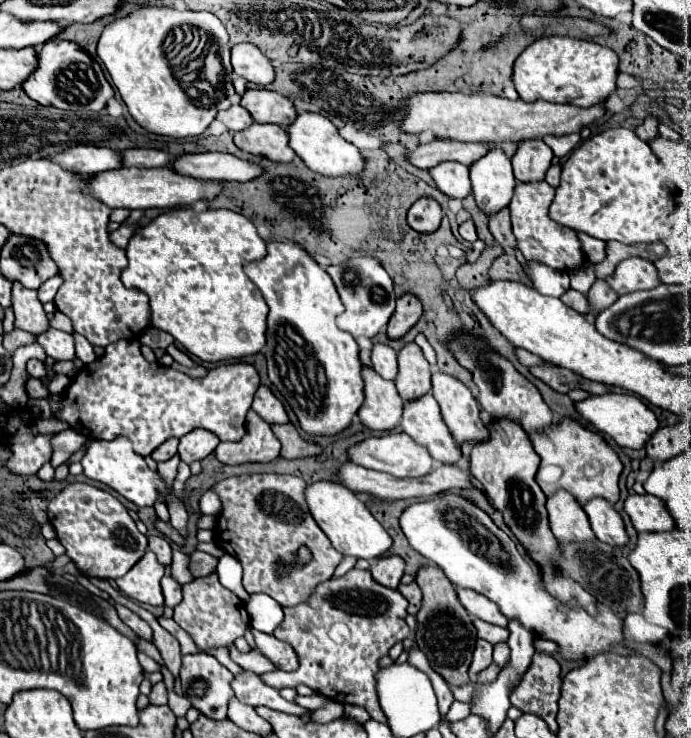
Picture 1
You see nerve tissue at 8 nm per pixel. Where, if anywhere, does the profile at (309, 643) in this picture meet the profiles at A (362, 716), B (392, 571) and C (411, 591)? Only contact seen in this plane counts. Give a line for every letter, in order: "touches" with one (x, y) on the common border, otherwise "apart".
A: touches (360, 706)
B: touches (379, 582)
C: touches (405, 599)

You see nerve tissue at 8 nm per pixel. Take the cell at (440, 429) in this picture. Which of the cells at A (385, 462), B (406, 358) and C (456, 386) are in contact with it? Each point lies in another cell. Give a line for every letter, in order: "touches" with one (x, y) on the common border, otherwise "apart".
A: touches (422, 446)
B: touches (418, 397)
C: touches (444, 419)

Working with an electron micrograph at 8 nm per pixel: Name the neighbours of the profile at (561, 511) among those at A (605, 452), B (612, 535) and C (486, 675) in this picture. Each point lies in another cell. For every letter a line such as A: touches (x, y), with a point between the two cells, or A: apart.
A: touches (570, 494)
B: touches (588, 522)
C: apart

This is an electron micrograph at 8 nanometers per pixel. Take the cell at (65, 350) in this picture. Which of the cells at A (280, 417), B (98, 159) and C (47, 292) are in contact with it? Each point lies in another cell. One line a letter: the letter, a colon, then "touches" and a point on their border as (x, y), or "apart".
A: apart
B: apart
C: apart

